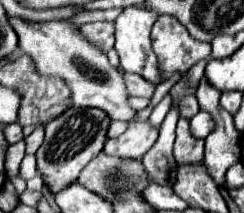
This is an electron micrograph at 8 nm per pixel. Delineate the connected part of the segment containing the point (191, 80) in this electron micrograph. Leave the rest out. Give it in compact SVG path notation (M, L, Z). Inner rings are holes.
M196 63L170 89L172 107L176 107L180 111L180 117L184 117L184 119L192 119L200 111L198 109L198 99L196 99L196 89L200 85L200 79L204 77L204 67L206 67L206 63Z

